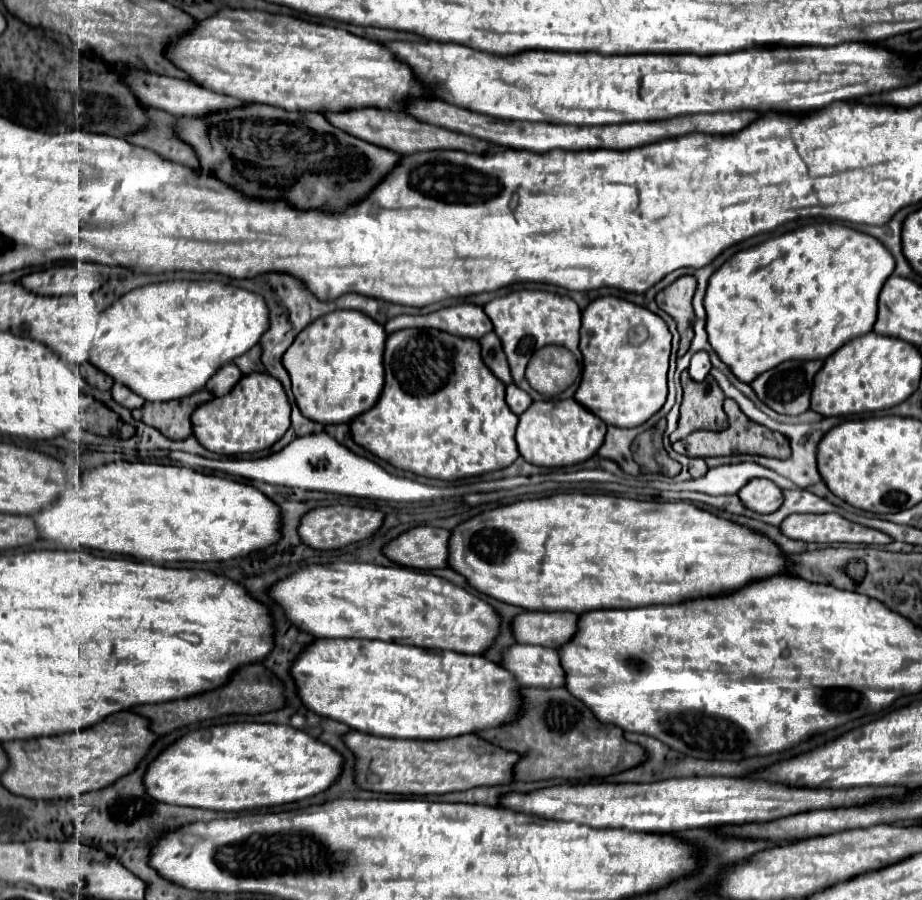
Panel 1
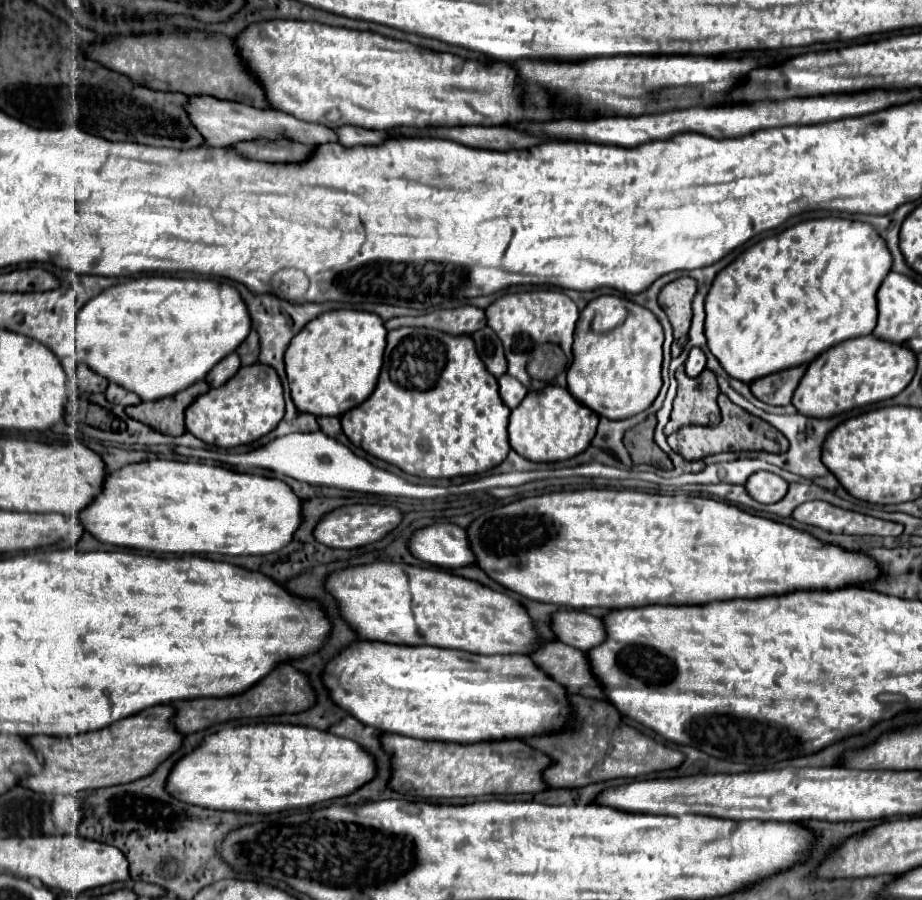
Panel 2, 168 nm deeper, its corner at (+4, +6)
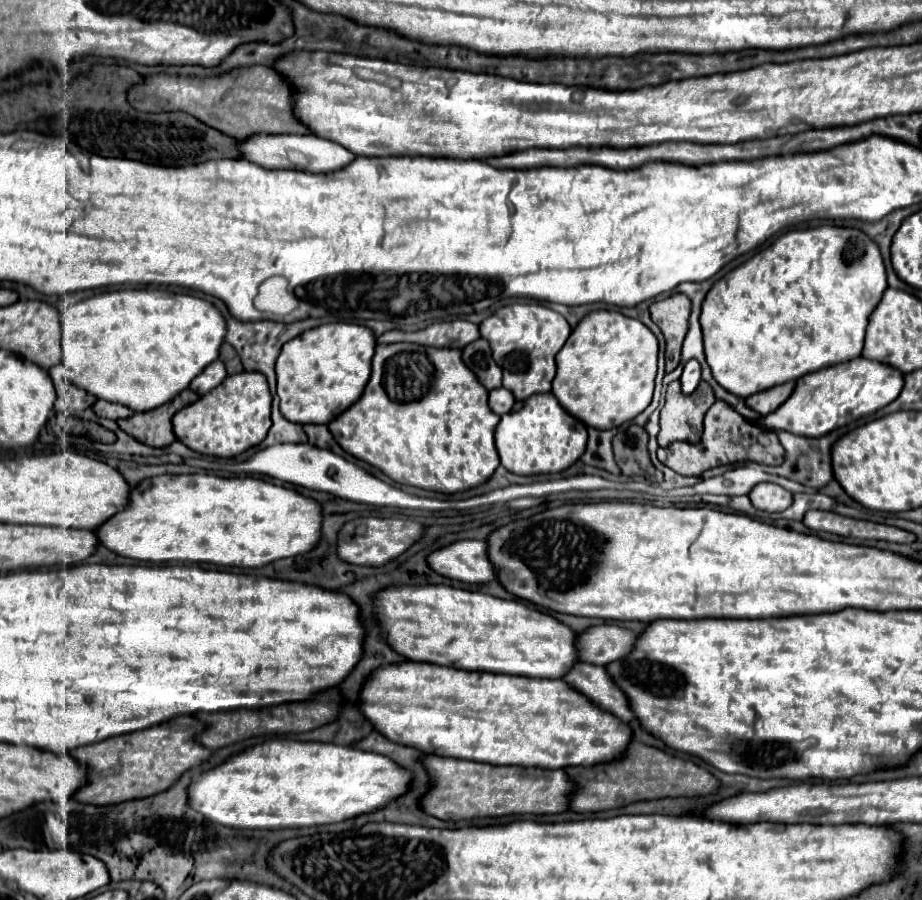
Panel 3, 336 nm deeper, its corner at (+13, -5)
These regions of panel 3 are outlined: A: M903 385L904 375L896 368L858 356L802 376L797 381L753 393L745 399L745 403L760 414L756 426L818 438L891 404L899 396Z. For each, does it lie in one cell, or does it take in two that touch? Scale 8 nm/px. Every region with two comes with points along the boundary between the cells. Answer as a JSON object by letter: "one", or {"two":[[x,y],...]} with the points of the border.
{"A":{"two":[[796,381],[787,399],[774,411],[760,416]]}}

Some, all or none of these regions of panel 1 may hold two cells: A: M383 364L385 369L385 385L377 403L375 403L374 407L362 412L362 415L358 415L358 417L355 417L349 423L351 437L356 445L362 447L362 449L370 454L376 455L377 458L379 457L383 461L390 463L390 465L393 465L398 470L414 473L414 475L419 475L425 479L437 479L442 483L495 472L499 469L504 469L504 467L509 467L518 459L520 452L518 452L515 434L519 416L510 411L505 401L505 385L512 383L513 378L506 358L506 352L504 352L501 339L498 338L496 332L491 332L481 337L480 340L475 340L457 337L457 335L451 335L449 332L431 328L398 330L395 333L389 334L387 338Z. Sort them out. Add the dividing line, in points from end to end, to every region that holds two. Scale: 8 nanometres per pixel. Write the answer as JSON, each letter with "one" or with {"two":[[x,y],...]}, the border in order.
{"A":{"two":[[479,340],[478,346],[480,348],[481,360],[505,384]]}}

